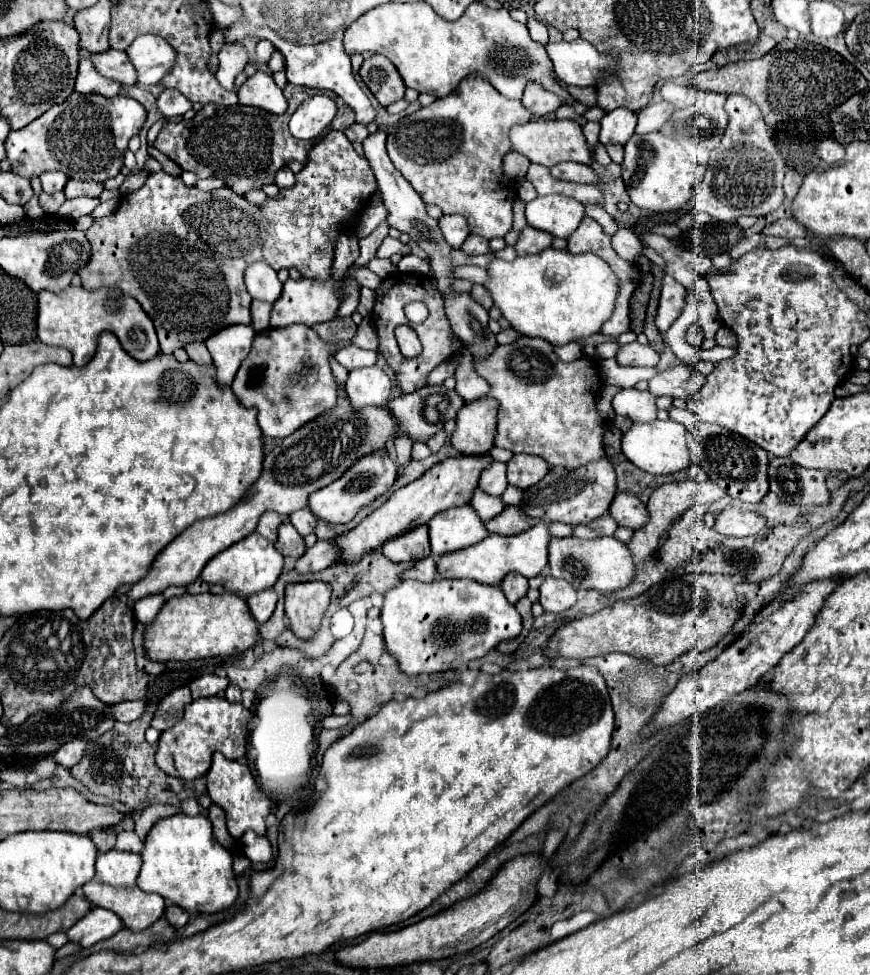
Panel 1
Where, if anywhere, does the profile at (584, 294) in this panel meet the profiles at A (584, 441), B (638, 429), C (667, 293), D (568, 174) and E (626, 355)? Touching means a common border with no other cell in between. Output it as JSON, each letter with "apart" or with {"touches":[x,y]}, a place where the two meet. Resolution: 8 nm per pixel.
{"A":{"touches":[538,337]},"B":"apart","C":"apart","D":"apart","E":"apart"}

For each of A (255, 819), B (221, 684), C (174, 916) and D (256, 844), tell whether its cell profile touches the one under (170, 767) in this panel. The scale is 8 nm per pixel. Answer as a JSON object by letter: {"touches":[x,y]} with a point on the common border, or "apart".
{"A":{"touches":[224,756]},"B":{"touches":[205,697]},"C":"apart","D":"apart"}

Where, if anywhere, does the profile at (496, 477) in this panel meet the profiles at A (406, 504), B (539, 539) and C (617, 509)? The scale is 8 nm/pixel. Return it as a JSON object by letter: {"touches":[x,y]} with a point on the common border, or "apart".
{"A":{"touches":[481,472]},"B":"apart","C":"apart"}

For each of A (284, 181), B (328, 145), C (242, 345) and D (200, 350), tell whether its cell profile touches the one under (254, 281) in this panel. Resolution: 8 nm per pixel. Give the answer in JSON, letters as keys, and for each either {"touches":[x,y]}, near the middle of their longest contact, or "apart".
{"A":"apart","B":{"touches":[248,266]},"C":"apart","D":"apart"}

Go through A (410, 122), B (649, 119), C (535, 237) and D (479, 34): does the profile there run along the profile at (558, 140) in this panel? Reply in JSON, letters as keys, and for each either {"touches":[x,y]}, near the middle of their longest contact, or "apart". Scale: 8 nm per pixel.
{"A":{"touches":[511,128]},"B":"apart","C":"apart","D":"apart"}

